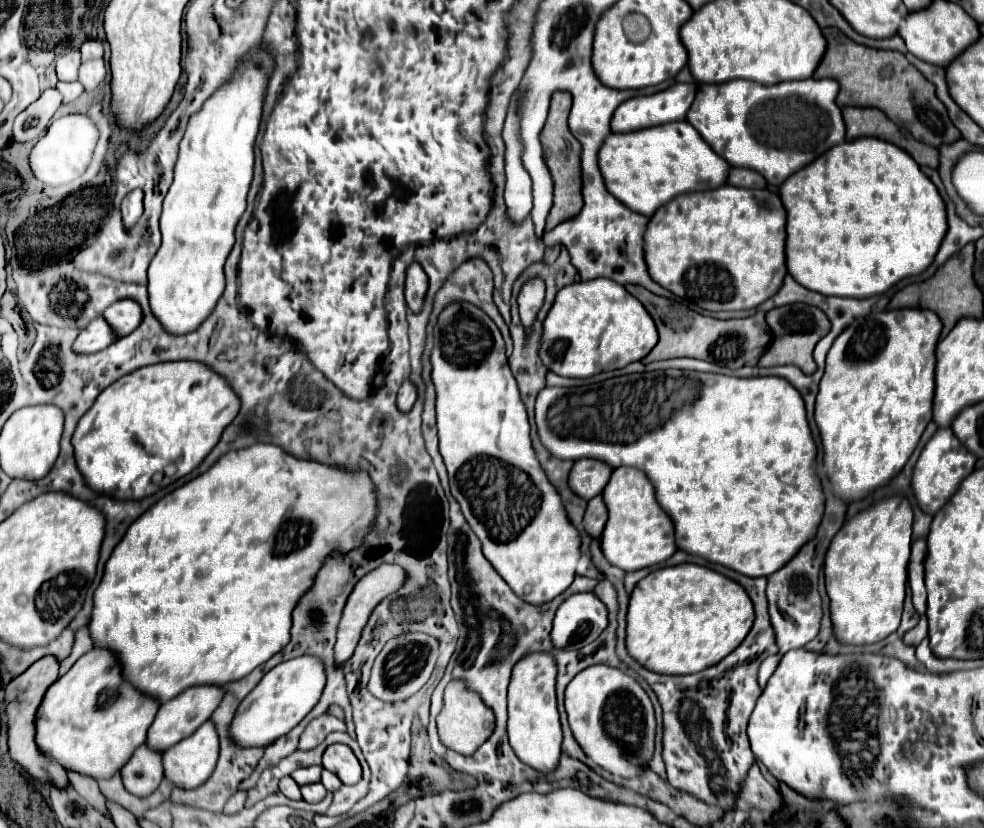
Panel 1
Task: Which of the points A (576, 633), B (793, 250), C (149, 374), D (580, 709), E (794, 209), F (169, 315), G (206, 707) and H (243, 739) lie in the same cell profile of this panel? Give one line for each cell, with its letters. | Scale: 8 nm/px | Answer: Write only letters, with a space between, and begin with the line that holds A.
A
B E
C
D
F
G
H

